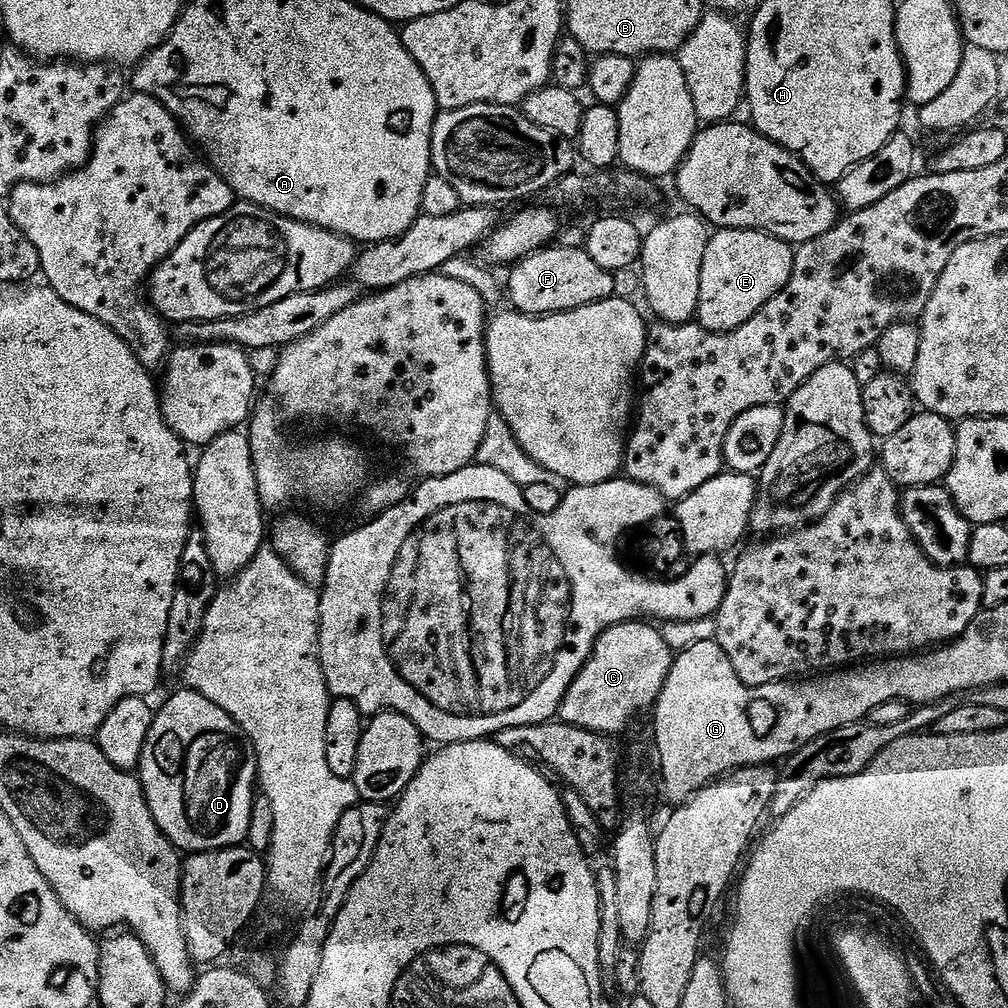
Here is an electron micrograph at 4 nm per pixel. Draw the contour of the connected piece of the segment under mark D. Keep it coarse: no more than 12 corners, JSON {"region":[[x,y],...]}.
{"region":[[200,692],[152,717],[138,779],[177,849],[245,843],[248,735]]}

